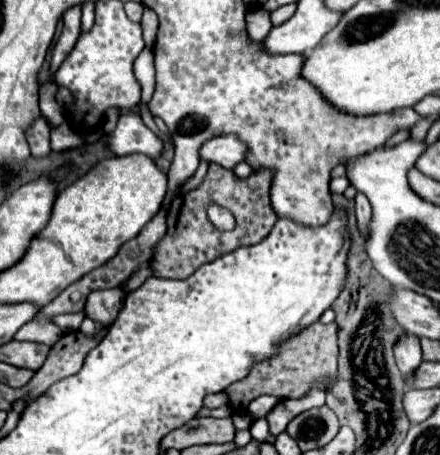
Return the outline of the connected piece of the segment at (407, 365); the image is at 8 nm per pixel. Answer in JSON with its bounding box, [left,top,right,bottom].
[395,334,421,380]

